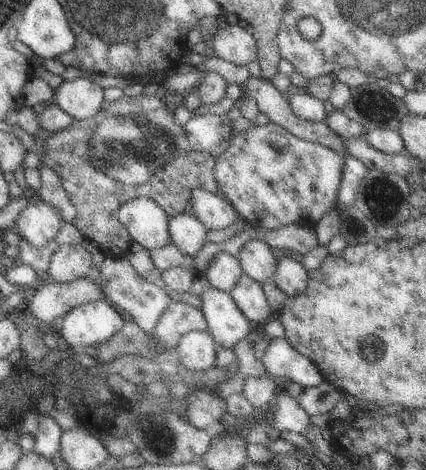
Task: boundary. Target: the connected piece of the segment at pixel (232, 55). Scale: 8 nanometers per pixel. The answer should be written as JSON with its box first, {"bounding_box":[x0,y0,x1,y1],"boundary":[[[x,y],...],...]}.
{"bounding_box":[209,24,257,66],"boundary":[[[228,24],[225,28],[213,30],[209,40],[210,51],[217,54],[223,60],[235,63],[239,66],[246,66],[257,58],[257,47],[255,37],[240,25]]]}

